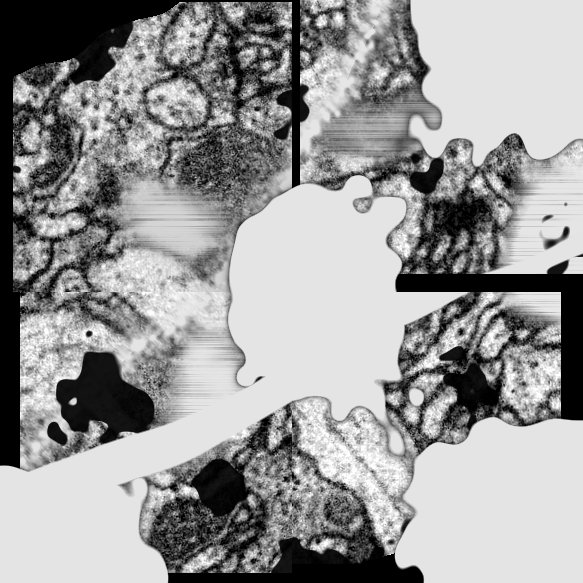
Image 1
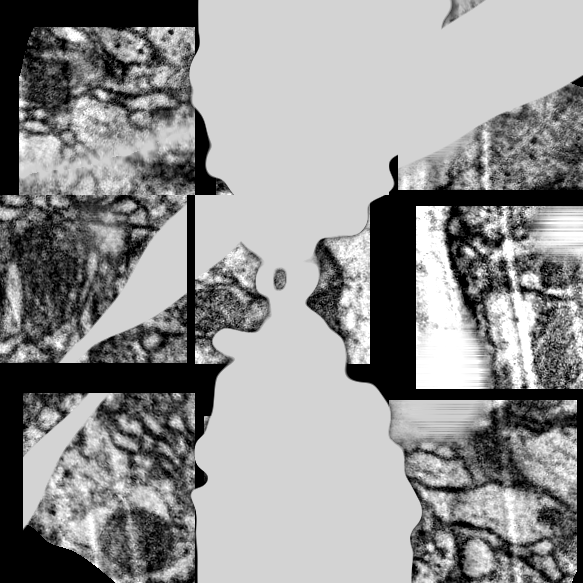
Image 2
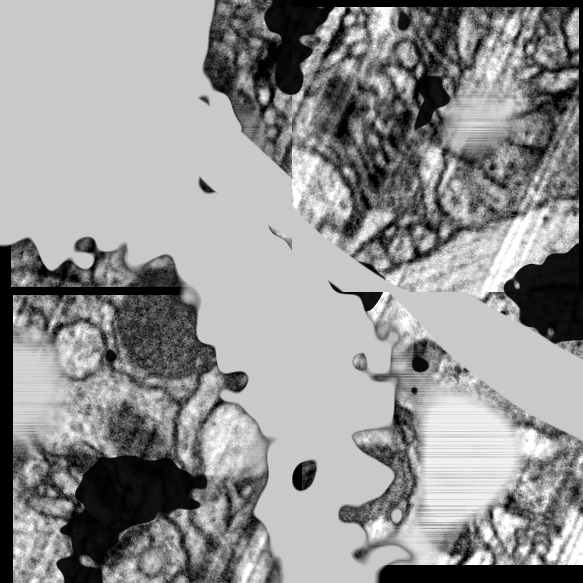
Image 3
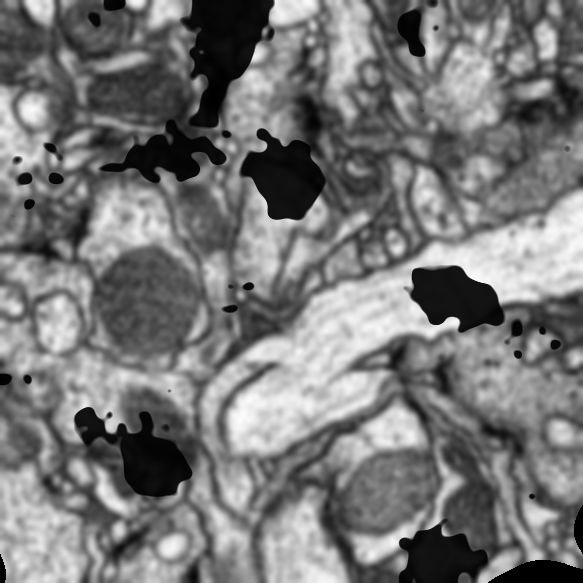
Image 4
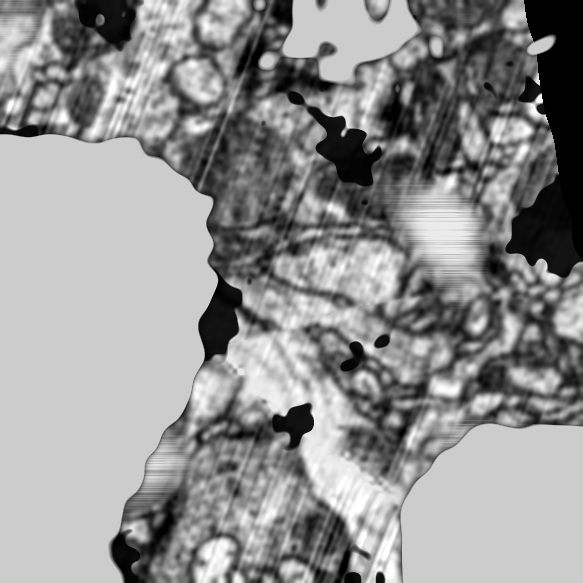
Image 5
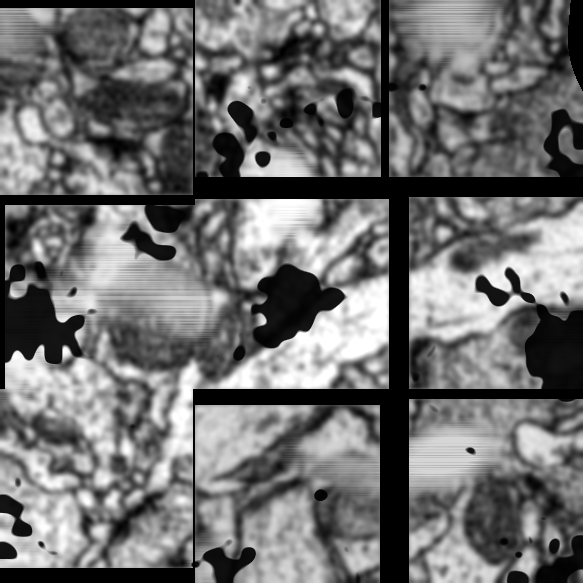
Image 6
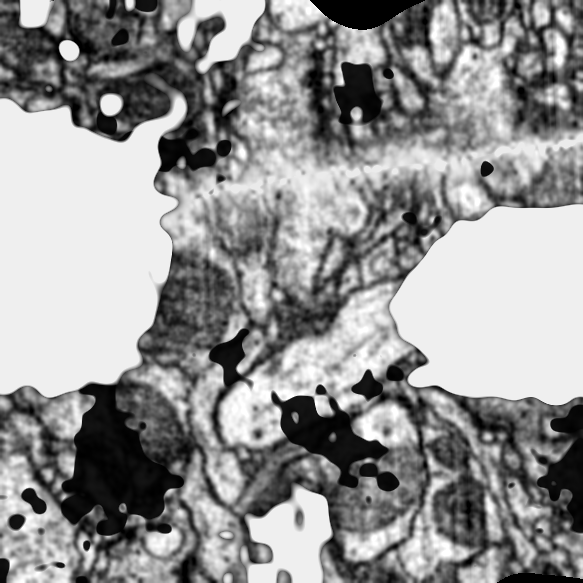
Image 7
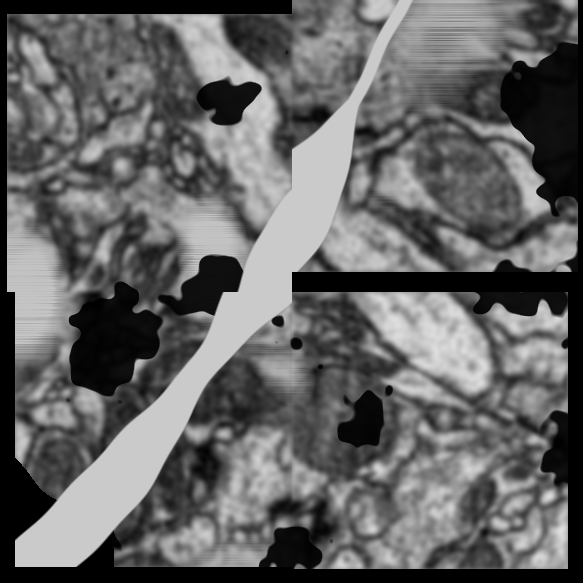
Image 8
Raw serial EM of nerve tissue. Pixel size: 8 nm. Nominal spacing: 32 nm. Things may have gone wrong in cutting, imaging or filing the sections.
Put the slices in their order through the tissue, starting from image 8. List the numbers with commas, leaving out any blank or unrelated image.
8, 5, 6, 1, 3, 4, 7, 2

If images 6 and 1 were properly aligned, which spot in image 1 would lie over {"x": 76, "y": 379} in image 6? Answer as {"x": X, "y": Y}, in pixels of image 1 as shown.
{"x": 141, "y": 129}

